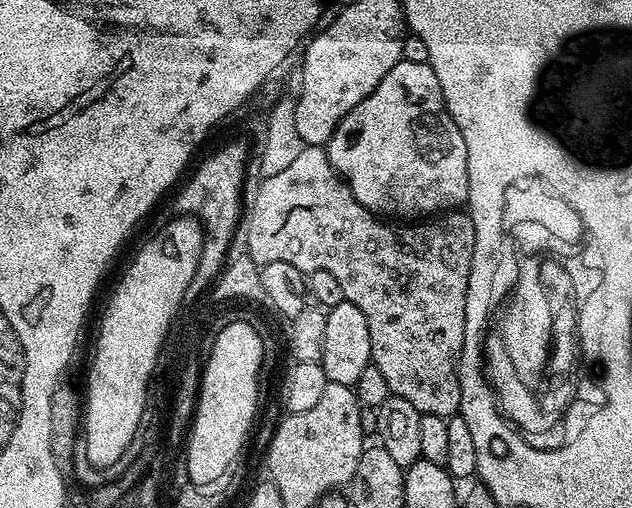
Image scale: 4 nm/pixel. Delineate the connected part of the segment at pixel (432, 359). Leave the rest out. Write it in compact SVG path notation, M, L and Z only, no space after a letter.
M304 146L297 158L291 162L281 173L273 173L273 177L263 180L257 189L257 195L249 200L249 206L245 211L245 231L247 227L246 254L251 255L258 265L272 263L273 261L289 261L297 270L304 273L325 269L341 285L341 293L346 302L357 305L361 313L365 313L365 321L369 325L369 341L371 342L371 361L374 367L381 369L385 381L389 381L389 389L392 395L405 397L413 409L417 409L420 415L441 415L450 417L459 409L461 391L459 389L459 358L461 357L461 345L465 341L465 297L469 289L469 273L471 262L476 255L475 226L470 214L463 209L452 209L430 221L415 221L412 227L390 227L390 222L384 221L380 216L365 209L353 197L347 182L333 169L333 165L327 160L327 153L323 147Z

